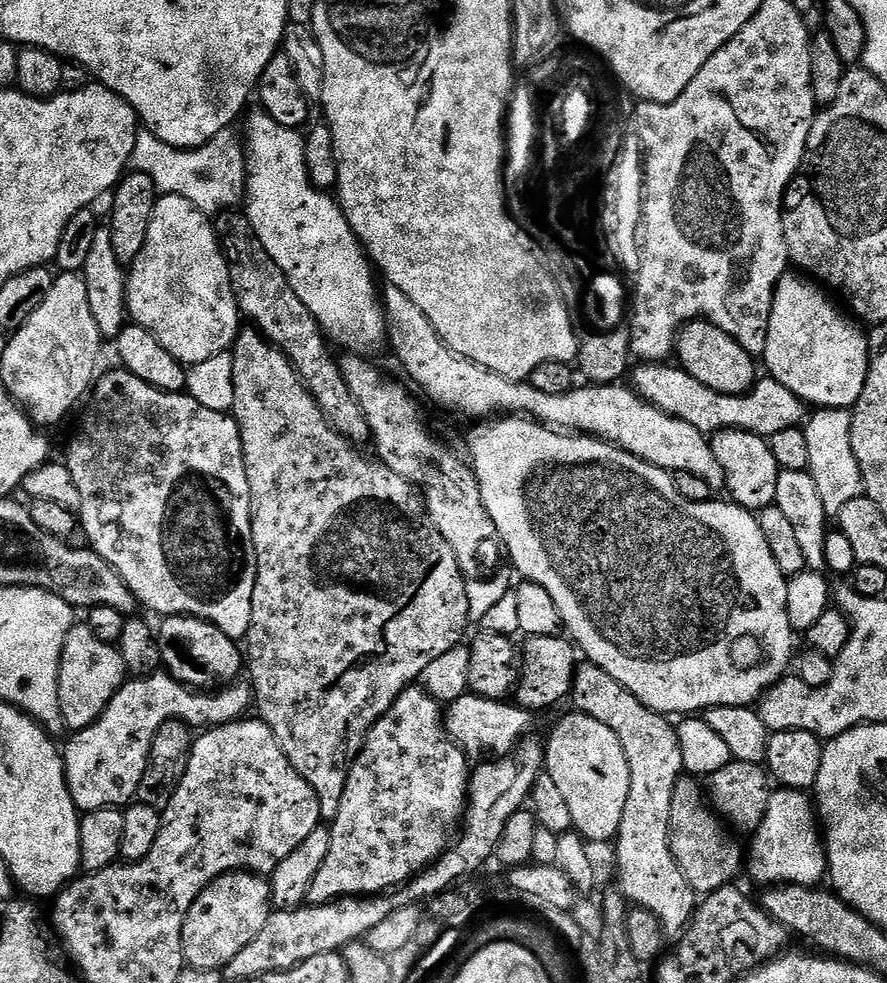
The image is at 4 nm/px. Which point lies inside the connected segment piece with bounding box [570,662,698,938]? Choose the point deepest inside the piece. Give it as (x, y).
(649, 878)

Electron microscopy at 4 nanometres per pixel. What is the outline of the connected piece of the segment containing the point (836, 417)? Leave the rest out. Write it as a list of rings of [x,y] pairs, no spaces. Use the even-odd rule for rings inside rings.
[[[824,408],[817,409],[805,423],[806,442],[809,443],[808,469],[814,484],[821,495],[822,506],[830,518],[837,517],[846,503],[864,493],[861,468],[854,458],[850,443],[850,426],[852,415],[849,409]]]

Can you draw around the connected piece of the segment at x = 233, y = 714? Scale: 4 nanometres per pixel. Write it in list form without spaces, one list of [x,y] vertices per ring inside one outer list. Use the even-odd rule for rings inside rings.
[[[163,670],[129,679],[114,694],[104,713],[81,732],[71,733],[67,737],[68,745],[63,745],[64,773],[74,806],[85,813],[127,805],[144,777],[154,734],[166,722],[180,720],[193,730],[217,728],[219,724],[232,724],[241,719],[253,704],[251,687],[244,682],[207,692],[179,684]]]

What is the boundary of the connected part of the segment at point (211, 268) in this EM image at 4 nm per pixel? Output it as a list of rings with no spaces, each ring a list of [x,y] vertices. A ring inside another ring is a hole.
[[[161,195],[157,199],[150,218],[150,234],[146,234],[146,246],[142,246],[142,254],[138,254],[136,261],[130,265],[126,283],[131,323],[150,330],[150,334],[154,334],[154,338],[158,338],[158,342],[162,342],[162,346],[166,346],[166,350],[170,350],[181,364],[191,366],[206,362],[206,358],[227,352],[235,344],[242,327],[242,317],[230,286],[228,264],[220,250],[218,233],[213,221],[186,202],[186,198]]]

